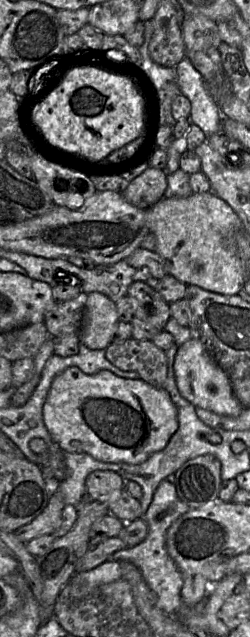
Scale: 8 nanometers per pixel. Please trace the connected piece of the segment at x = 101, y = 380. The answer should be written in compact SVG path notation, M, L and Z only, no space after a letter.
M70 366L53 380L43 405L44 424L53 441L66 452L87 453L103 462L139 464L164 449L177 431L178 411L164 387L155 387L142 379L122 378L109 370L87 375Z

